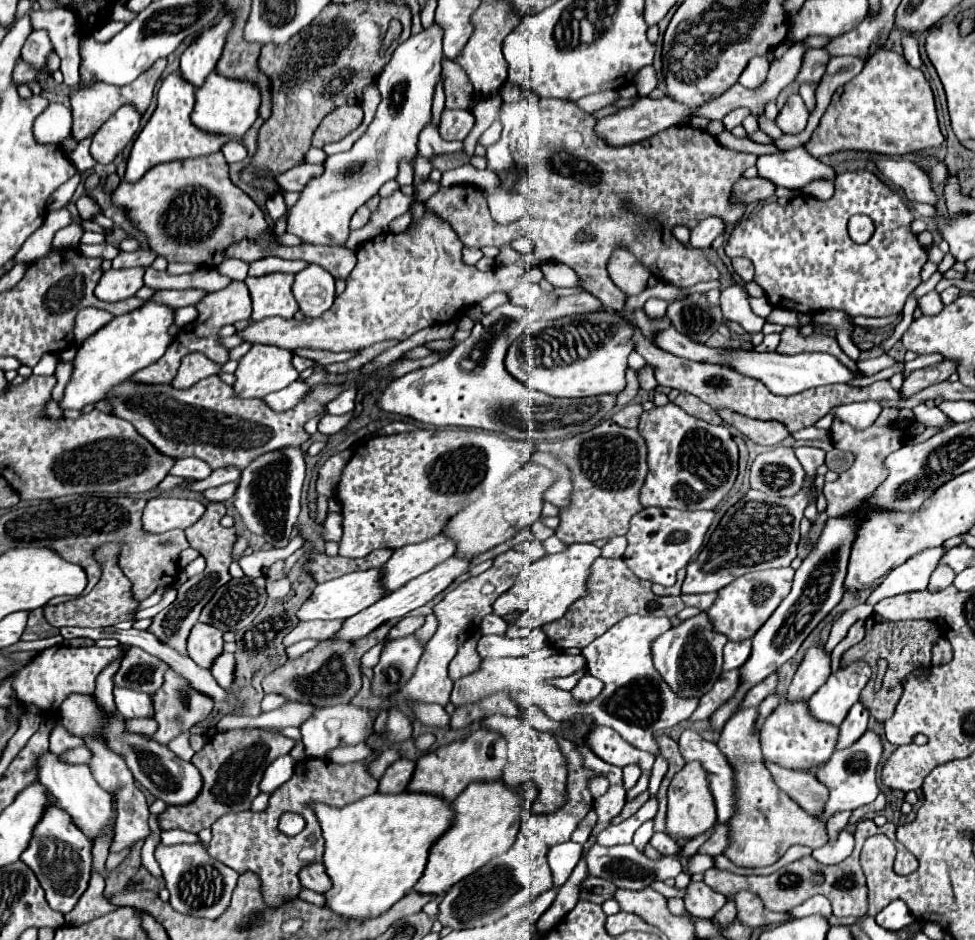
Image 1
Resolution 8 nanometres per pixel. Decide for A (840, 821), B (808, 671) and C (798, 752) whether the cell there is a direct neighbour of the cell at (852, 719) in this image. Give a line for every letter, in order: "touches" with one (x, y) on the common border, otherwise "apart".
A: apart
B: apart
C: touches (837, 737)

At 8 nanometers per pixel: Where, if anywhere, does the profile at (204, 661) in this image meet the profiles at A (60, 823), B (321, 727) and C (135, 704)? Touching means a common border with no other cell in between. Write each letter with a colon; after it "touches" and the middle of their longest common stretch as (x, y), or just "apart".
A: apart
B: apart
C: apart

